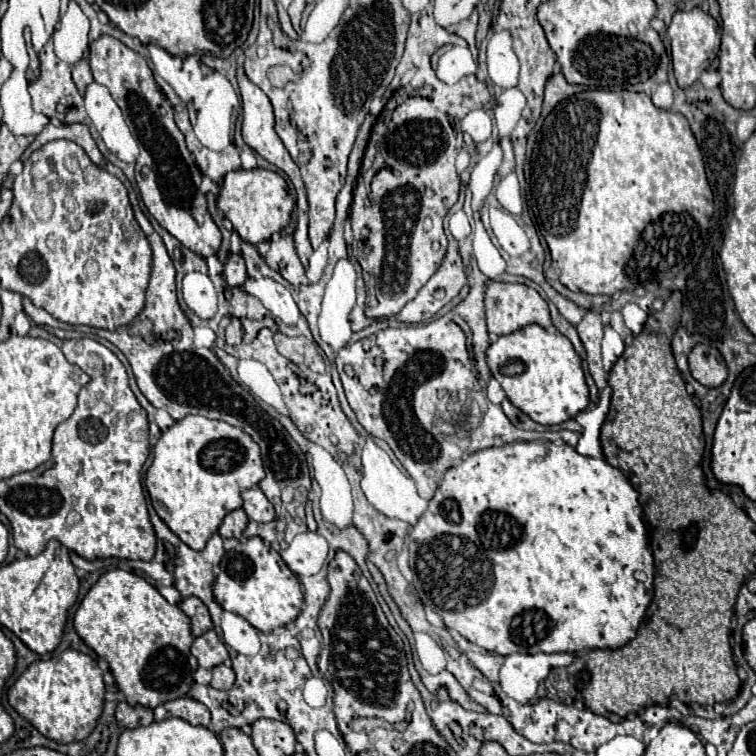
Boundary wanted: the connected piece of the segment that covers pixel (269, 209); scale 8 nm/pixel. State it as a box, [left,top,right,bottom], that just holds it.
[216,170,294,244]

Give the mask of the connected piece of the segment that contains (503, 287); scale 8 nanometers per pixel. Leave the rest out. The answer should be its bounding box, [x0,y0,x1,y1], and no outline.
[486,282,550,336]

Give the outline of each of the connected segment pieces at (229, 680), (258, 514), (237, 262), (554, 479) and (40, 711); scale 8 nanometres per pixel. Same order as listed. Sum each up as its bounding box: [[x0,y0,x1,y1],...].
[[210,666,234,690],[242,486,276,522],[224,254,248,288],[408,442,654,654],[8,650,104,742]]

